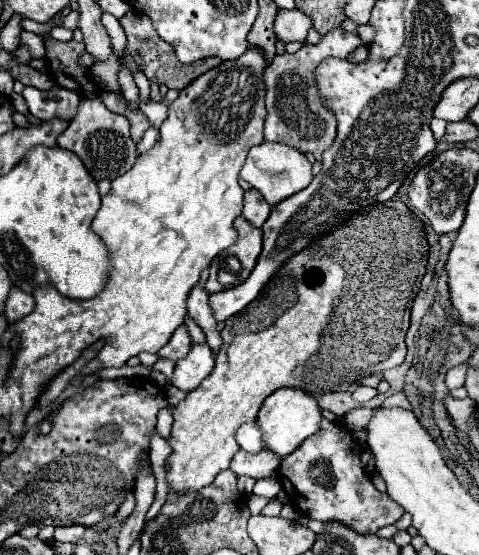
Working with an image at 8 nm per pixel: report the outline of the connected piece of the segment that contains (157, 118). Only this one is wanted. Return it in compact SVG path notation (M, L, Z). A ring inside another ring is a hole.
M150 100L148 104L140 104L140 110L142 110L142 114L148 118L150 126L154 126L154 128L160 128L162 120L164 120L166 114L168 114L166 104L162 104L162 102L152 102L152 100Z

